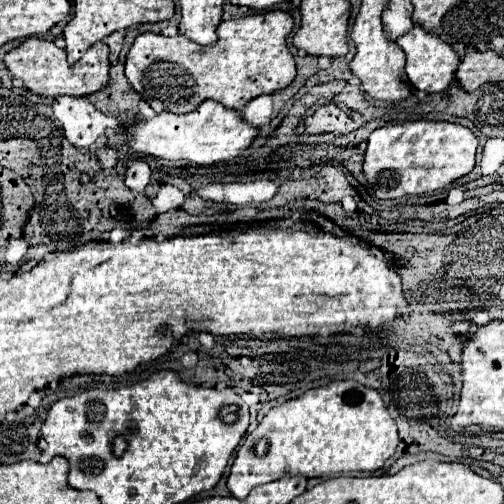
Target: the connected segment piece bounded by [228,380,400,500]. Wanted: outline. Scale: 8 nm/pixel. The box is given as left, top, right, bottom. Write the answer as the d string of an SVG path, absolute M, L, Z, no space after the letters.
M354 380L330 382L272 408L264 416L236 452L228 490L242 500L252 488L282 476L304 474L306 478L320 478L340 472L374 472L396 452L398 442L396 420L390 416L378 390Z

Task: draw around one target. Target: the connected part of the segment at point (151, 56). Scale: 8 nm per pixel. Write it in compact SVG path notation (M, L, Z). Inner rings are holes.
M280 10L250 14L240 20L228 20L218 26L218 42L214 46L200 46L186 36L162 36L162 34L140 34L126 56L126 78L132 88L152 106L154 112L192 112L204 100L216 100L226 108L242 110L252 98L262 94L274 94L286 88L296 76L294 56L288 50L288 34L294 28L294 18Z

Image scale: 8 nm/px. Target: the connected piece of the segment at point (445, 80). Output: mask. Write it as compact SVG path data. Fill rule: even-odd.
M414 24L414 28L406 32L406 36L400 36L398 44L406 54L406 74L416 90L424 90L430 94L430 92L442 92L450 86L450 82L454 80L454 72L460 64L460 58L450 44L446 44L440 36L420 28L420 24Z

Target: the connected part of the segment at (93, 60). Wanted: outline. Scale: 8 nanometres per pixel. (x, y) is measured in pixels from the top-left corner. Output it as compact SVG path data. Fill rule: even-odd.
M28 38L20 46L12 48L6 58L6 68L14 78L20 78L24 82L24 88L38 96L56 98L56 96L88 96L98 90L102 90L110 76L110 62L108 62L108 46L104 42L96 42L88 48L88 52L74 64L68 64L66 50L58 48L54 42L40 40L40 38Z

